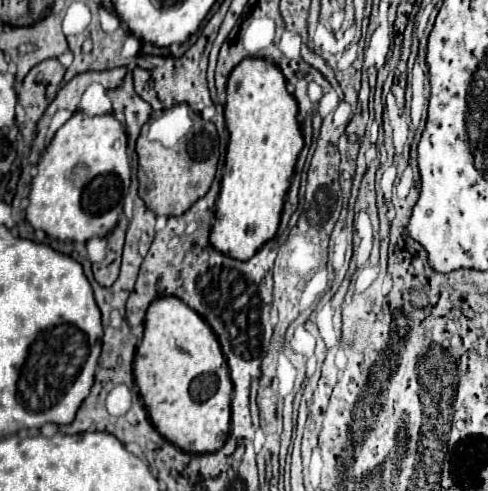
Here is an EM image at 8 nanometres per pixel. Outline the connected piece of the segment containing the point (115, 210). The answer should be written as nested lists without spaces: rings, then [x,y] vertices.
[[[78,110],[56,132],[44,158],[38,162],[26,220],[34,230],[44,230],[56,240],[86,242],[94,236],[108,236],[118,222],[128,186],[130,162],[122,122],[114,114],[88,116]]]

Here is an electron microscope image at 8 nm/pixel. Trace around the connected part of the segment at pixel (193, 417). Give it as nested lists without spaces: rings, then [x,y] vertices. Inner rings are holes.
[[[156,298],[146,314],[144,338],[134,356],[134,378],[154,428],[192,454],[216,452],[230,432],[230,368],[206,320],[180,298]]]

